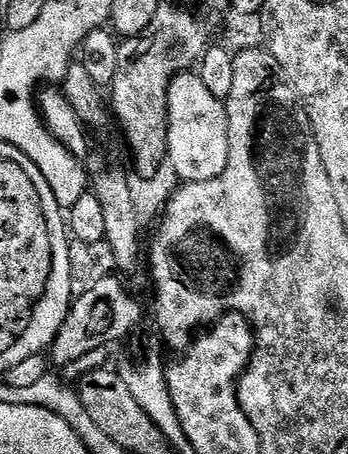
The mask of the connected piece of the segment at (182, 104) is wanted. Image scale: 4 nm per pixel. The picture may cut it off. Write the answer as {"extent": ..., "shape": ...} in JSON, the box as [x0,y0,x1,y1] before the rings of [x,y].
{"extent":[168,69,230,183],"shape":[[[189,69],[174,77],[168,90],[168,157],[184,183],[210,181],[226,169],[230,157],[228,114],[224,103],[206,85],[199,74]]]}

